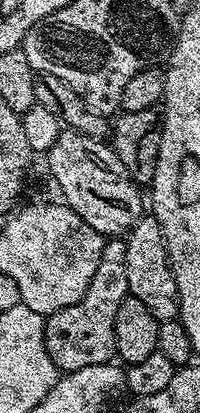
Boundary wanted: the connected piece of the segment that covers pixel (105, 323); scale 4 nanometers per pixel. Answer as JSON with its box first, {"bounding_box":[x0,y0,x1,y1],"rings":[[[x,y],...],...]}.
{"bounding_box":[46,283,118,372],"rings":[[[103,283],[90,290],[91,303],[80,300],[46,320],[47,347],[60,372],[110,363],[116,358],[117,351],[111,348],[111,311],[118,311],[115,307],[115,291],[111,291],[111,287],[103,287]]]}

